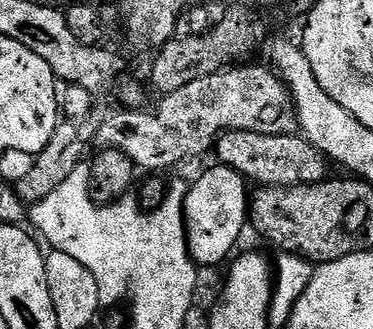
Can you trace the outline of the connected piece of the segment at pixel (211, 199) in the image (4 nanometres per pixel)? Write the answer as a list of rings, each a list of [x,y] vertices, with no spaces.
[[[216,167],[207,169],[194,184],[188,185],[185,200],[185,229],[188,232],[189,252],[201,266],[224,265],[234,255],[233,247],[241,236],[241,227],[246,227],[249,214],[251,192],[250,189],[245,189],[245,177],[230,168]]]

